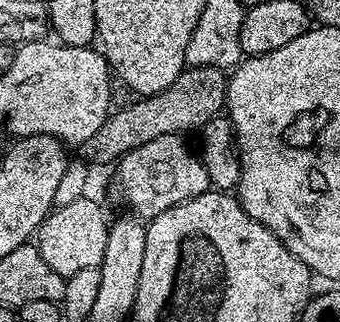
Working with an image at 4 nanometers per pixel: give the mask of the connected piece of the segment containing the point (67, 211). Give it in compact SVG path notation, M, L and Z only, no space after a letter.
M90 196L77 198L72 200L72 204L54 206L36 231L36 245L40 256L44 256L48 265L56 272L60 272L60 276L64 279L71 278L73 274L84 268L99 268L104 260L104 248L108 244L110 222L105 212L102 211L101 204L93 202L92 198Z

